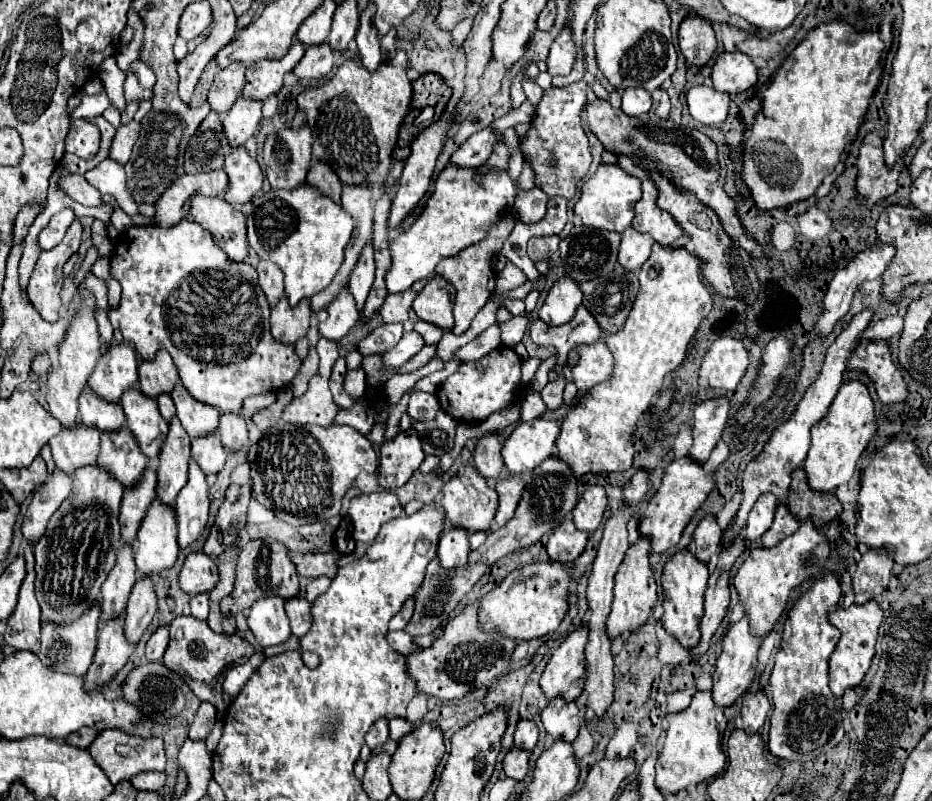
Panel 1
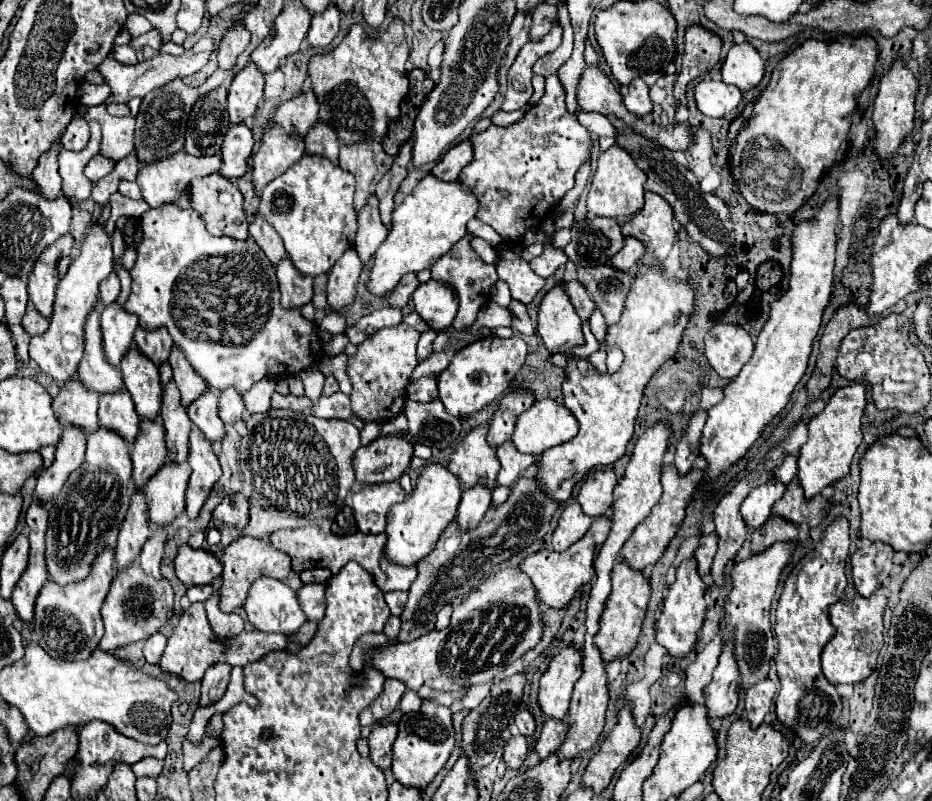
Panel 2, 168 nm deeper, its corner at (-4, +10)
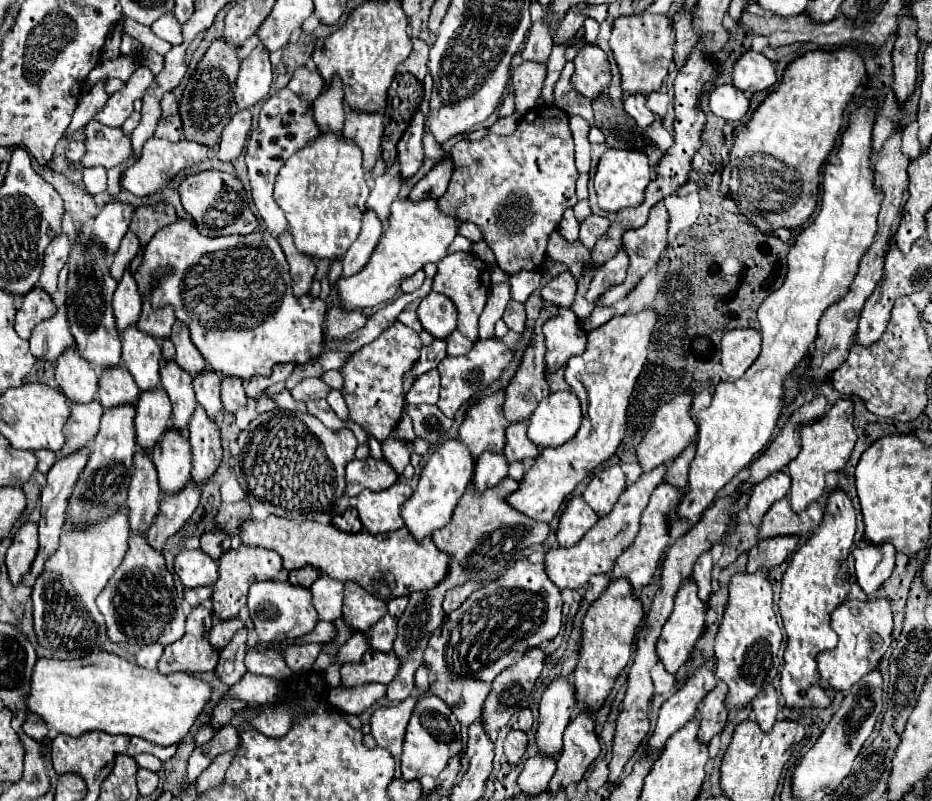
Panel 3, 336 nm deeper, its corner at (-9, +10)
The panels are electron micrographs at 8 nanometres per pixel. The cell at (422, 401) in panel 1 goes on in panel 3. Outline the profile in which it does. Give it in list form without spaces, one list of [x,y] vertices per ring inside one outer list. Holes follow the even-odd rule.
[[[437,368],[425,372],[415,380],[407,394],[409,404],[435,404],[439,400],[439,372]]]

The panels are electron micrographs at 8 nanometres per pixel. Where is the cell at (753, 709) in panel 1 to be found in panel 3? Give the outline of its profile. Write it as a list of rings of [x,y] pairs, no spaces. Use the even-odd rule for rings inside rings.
[[[771,684],[765,686],[765,690],[761,690],[761,694],[757,694],[753,698],[751,708],[755,712],[755,718],[757,718],[757,724],[761,726],[761,730],[769,732],[773,728],[773,724],[775,724],[777,714],[781,712],[781,704],[779,704],[775,688]]]

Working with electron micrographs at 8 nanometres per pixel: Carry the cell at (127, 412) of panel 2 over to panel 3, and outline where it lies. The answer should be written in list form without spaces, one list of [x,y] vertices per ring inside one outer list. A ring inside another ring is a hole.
[[[113,366],[113,370],[103,370],[99,378],[99,400],[103,408],[113,408],[119,404],[135,404],[139,398],[133,378],[125,366]]]

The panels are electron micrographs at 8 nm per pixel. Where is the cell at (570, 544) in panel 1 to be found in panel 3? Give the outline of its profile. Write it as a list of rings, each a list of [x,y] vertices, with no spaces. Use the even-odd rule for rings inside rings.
[[[573,496],[561,518],[559,518],[559,528],[557,528],[557,542],[561,546],[575,546],[583,534],[597,524],[599,516],[593,512],[593,508],[581,498],[581,496]]]

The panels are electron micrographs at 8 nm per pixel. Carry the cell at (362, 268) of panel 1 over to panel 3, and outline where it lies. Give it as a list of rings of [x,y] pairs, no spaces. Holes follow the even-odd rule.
[[[397,160],[387,168],[387,172],[383,176],[379,176],[371,188],[369,200],[367,200],[367,208],[375,210],[377,216],[381,218],[381,222],[385,222],[389,218],[389,208],[391,202],[397,198],[399,188],[403,184]]]

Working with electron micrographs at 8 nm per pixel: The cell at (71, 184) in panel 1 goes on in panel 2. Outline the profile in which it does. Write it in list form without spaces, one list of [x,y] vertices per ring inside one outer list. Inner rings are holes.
[[[120,192],[110,196],[110,218],[104,222],[104,230],[114,230],[114,224],[120,216],[140,218],[148,210],[148,204],[144,200],[130,200],[128,196],[122,196]]]

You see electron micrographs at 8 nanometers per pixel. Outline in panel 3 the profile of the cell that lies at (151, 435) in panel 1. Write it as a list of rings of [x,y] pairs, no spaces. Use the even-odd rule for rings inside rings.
[[[129,326],[123,338],[123,366],[133,374],[137,386],[141,390],[151,390],[159,384],[159,368],[161,368],[161,346],[149,334],[141,334],[137,326]]]

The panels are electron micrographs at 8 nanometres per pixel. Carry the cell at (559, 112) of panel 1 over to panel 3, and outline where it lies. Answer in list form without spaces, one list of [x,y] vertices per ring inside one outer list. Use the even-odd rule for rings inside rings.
[[[535,106],[521,116],[513,134],[487,134],[475,142],[459,140],[449,156],[455,168],[447,192],[437,200],[441,214],[453,216],[461,222],[473,222],[481,230],[483,240],[495,254],[497,266],[503,272],[517,274],[517,270],[541,270],[547,258],[547,240],[551,232],[557,230],[563,212],[577,204],[575,180],[579,172],[575,168],[573,136],[567,114],[555,106]]]

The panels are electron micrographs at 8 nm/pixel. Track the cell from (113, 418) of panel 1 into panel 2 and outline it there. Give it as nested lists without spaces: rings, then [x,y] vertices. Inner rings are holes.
[[[100,306],[92,310],[88,316],[86,328],[86,350],[84,358],[78,366],[78,380],[96,394],[116,394],[124,390],[124,382],[120,378],[120,370],[108,366],[102,356],[102,334],[100,334]]]

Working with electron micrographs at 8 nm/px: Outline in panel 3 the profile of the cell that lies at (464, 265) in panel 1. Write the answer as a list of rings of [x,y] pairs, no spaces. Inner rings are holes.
[[[455,252],[455,254],[445,256],[439,262],[439,270],[437,270],[435,278],[433,278],[433,292],[439,292],[439,294],[445,294],[447,298],[451,298],[451,302],[455,304],[455,308],[459,312],[457,330],[463,336],[467,336],[471,340],[477,340],[477,318],[485,308],[491,280],[489,280],[487,268],[483,264],[477,266],[473,262],[475,262],[475,258],[471,254],[467,254],[467,252]]]

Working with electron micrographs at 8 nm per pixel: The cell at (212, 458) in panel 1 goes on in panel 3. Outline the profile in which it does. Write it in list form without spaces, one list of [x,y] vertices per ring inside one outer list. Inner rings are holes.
[[[209,366],[201,374],[197,374],[197,378],[193,378],[195,398],[207,410],[209,418],[213,418],[213,420],[223,410],[221,396],[219,396],[219,384],[221,384],[221,376],[215,370],[211,370]]]

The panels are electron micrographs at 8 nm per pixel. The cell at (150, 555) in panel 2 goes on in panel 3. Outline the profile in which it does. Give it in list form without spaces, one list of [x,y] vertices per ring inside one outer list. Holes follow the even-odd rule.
[[[193,480],[185,490],[181,490],[181,494],[163,494],[157,518],[149,528],[147,542],[153,548],[161,550],[165,540],[173,536],[177,530],[181,530],[185,520],[195,512],[195,508],[199,506],[199,496],[201,486],[193,486]]]

